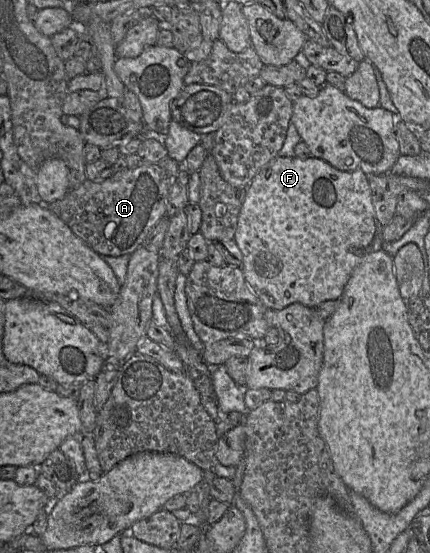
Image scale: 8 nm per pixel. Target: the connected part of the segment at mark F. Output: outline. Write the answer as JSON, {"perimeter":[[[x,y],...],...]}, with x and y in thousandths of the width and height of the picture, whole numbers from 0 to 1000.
{"perimeter":[[[642,282],[584,325],[574,338],[572,353],[553,391],[551,412],[542,434],[563,458],[560,486],[577,517],[586,528],[626,559],[651,561],[681,548],[700,548],[719,557],[733,557],[760,542],[788,542],[821,488],[851,459],[888,447],[888,409],[879,400],[865,367],[863,342],[853,315],[840,306],[826,309],[793,309],[763,293],[728,282],[716,284],[663,284]]]}

